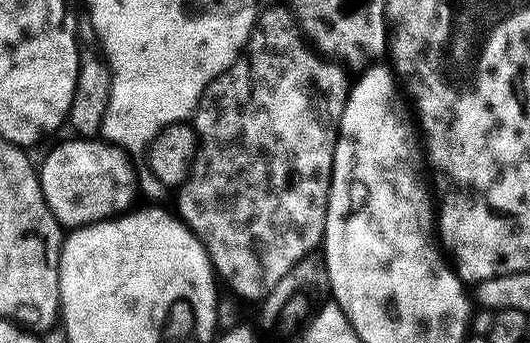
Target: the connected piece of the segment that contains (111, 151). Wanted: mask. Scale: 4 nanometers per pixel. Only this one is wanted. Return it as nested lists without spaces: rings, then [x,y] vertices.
[[[72,138],[51,148],[45,164],[39,167],[43,197],[53,216],[62,228],[76,229],[126,214],[137,199],[134,160],[116,143],[104,138]]]

